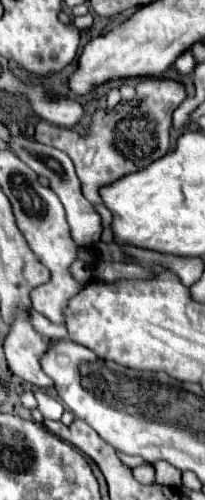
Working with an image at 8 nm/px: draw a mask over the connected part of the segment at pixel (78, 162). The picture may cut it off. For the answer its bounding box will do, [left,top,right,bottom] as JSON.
[35,76,187,204]

